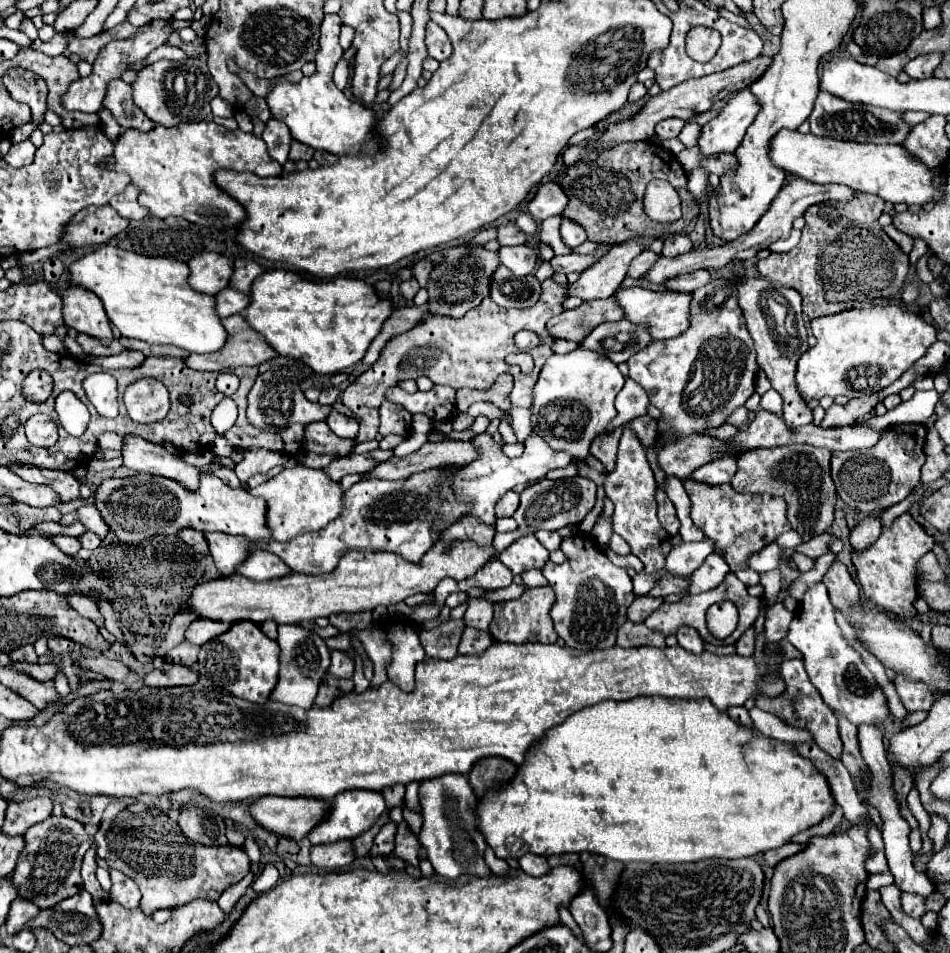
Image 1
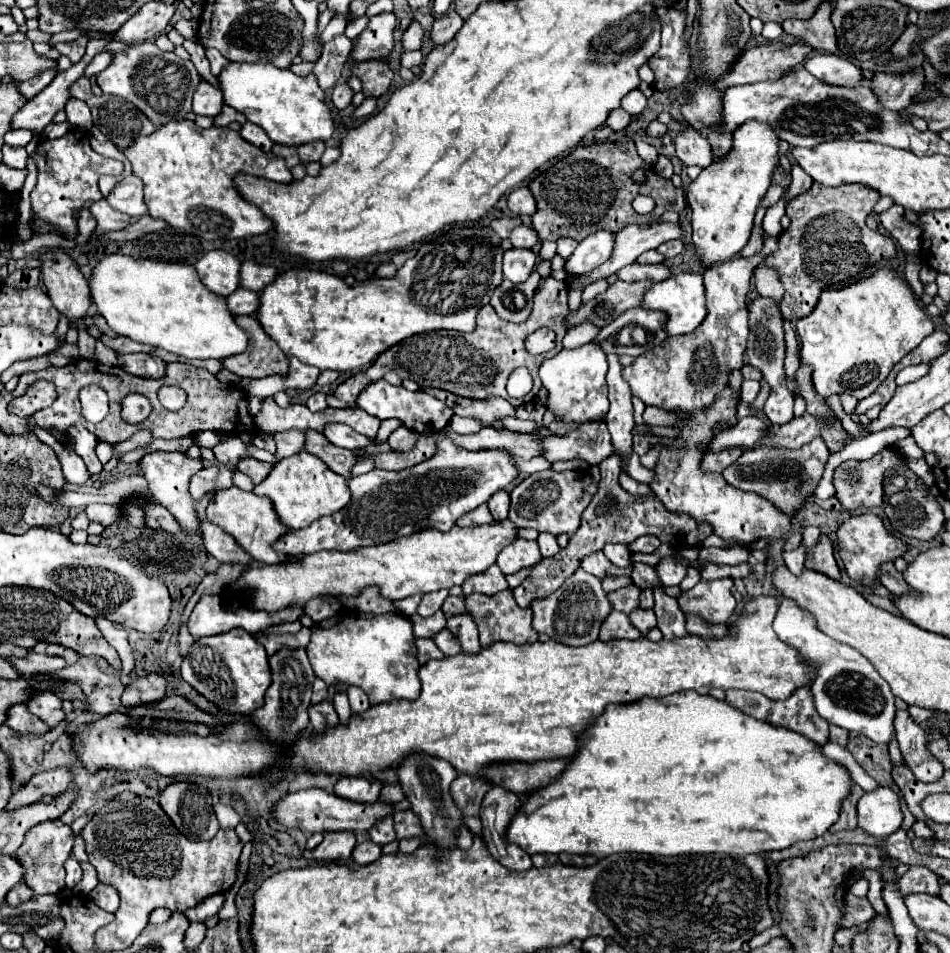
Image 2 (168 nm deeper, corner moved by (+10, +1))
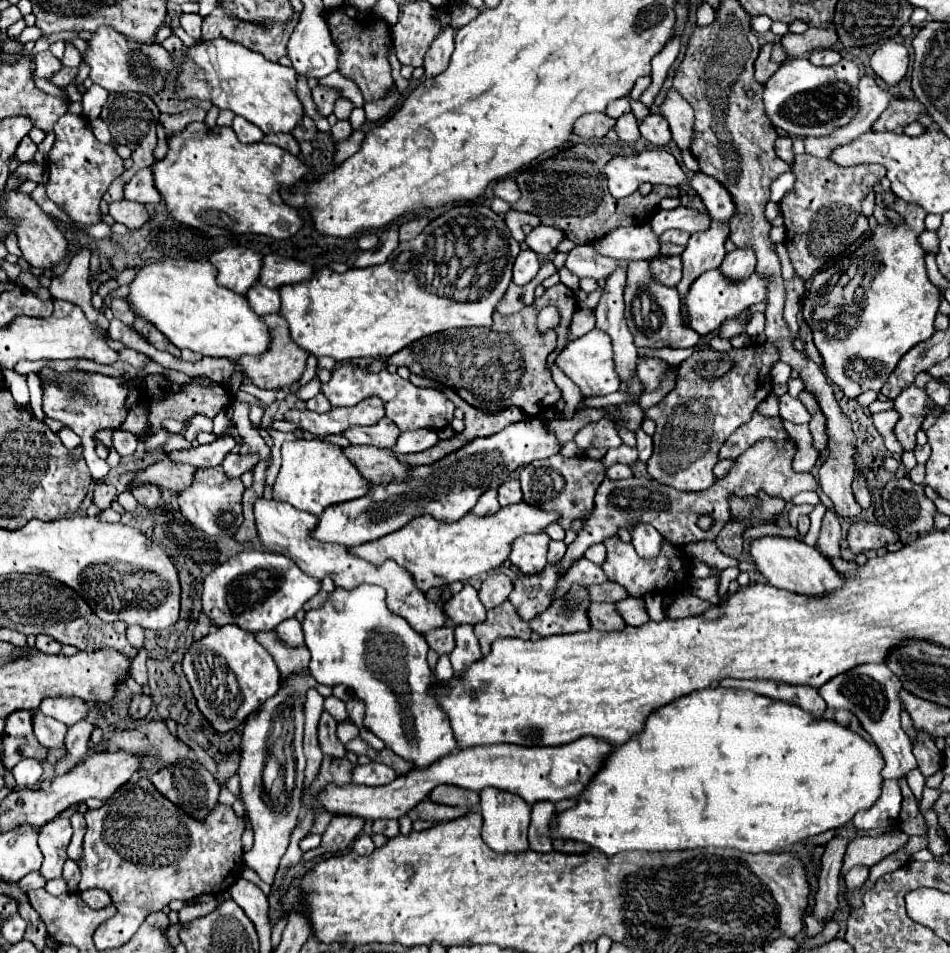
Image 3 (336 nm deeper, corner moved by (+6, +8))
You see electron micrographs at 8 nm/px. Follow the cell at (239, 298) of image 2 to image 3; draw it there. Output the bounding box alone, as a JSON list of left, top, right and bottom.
[246,285,280,315]

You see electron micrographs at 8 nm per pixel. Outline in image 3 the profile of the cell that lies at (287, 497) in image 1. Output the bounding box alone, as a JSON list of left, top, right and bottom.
[272,439,368,517]

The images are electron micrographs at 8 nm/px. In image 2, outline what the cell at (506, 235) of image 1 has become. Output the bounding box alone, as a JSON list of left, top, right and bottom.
[510,226,540,250]

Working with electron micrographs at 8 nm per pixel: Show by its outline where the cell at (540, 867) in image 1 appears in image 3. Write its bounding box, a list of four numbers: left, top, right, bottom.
[480,795,530,853]

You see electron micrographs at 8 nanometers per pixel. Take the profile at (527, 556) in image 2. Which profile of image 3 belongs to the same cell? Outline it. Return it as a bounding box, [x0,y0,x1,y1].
[510,533,550,573]

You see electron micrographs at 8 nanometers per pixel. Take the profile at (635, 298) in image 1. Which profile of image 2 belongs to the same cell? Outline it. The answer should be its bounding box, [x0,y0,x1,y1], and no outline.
[642,272,706,336]

